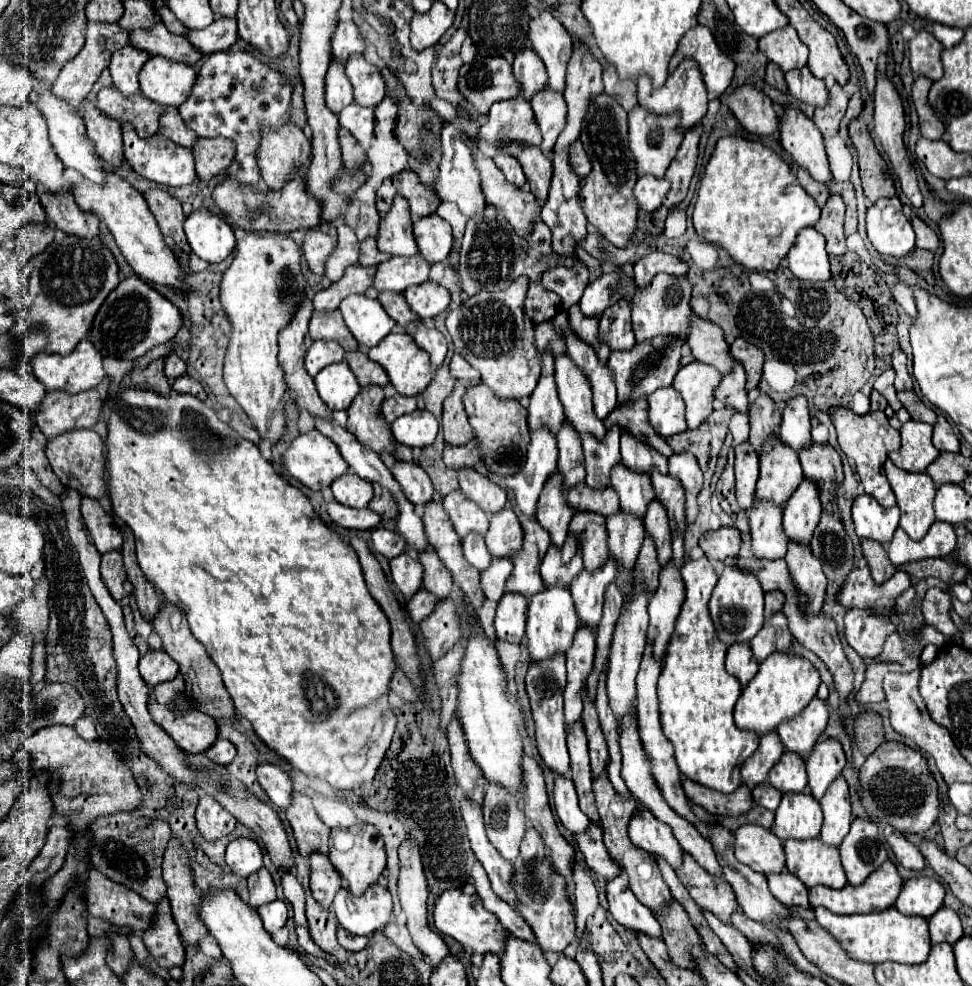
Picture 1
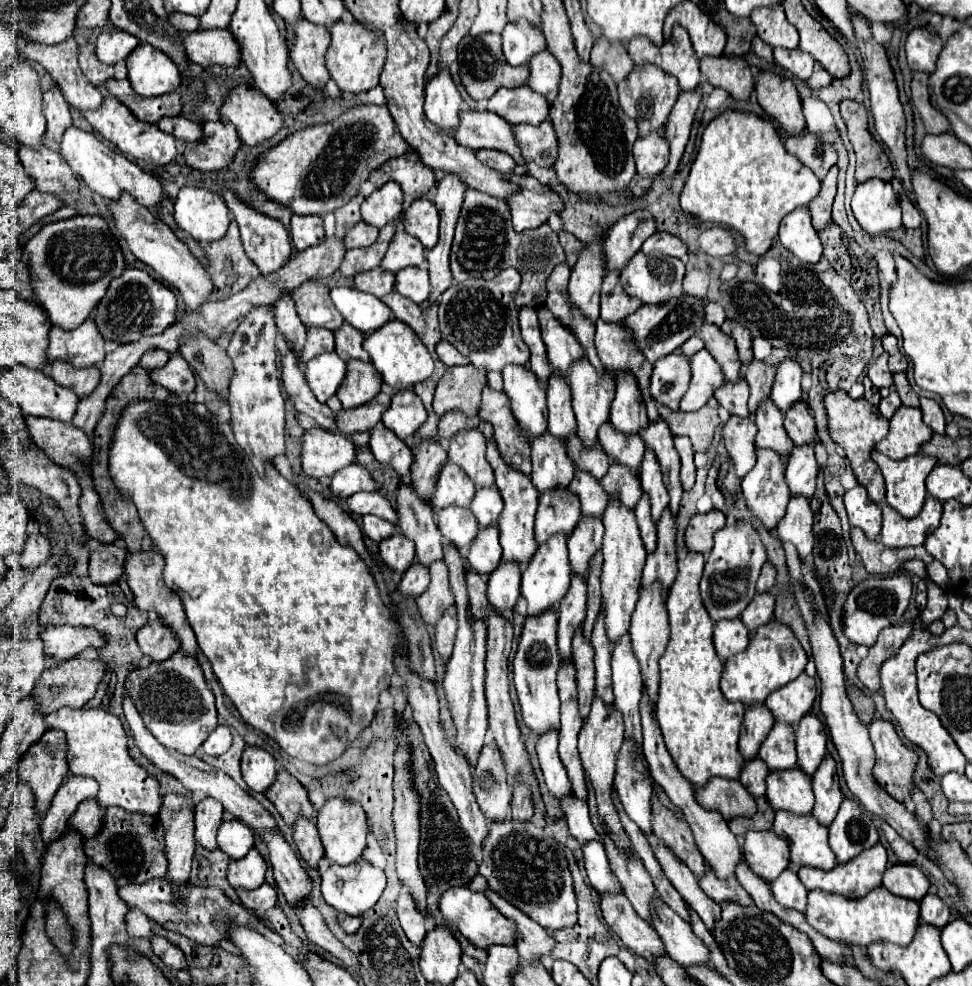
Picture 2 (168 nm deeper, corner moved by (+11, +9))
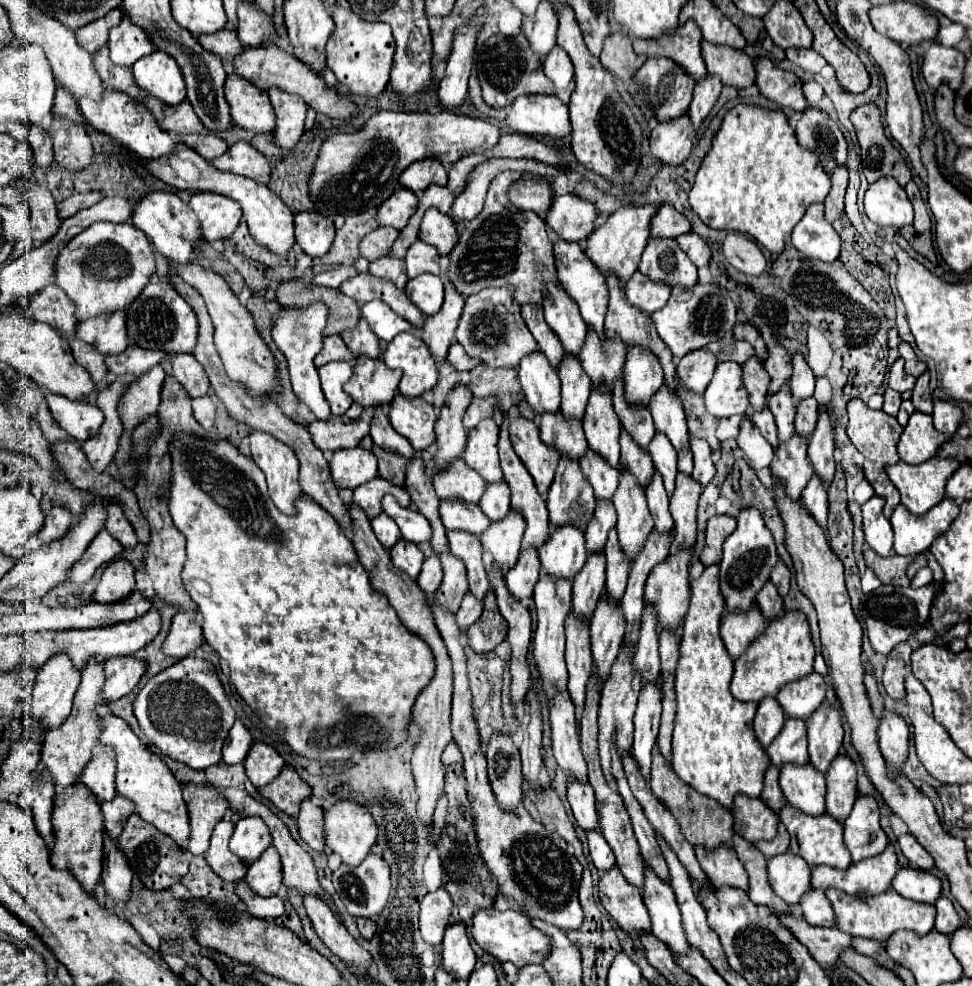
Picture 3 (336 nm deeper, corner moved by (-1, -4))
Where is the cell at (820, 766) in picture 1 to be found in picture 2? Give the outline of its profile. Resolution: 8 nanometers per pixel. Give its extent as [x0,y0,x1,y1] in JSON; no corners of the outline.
[796,712,826,774]

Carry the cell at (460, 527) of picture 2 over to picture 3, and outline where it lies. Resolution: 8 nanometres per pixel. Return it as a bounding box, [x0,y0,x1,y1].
[440,501,490,537]

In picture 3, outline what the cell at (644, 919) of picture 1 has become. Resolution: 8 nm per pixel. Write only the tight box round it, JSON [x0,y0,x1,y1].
[586,833,614,873]

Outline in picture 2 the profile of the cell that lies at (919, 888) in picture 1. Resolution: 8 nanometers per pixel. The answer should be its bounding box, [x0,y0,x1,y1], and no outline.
[882,864,930,900]

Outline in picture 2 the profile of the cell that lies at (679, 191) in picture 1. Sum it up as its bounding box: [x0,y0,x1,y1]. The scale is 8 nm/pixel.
[664,86,702,176]

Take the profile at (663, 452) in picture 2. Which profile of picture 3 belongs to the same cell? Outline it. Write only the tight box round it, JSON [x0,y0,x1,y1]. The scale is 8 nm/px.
[650,385,694,475]

